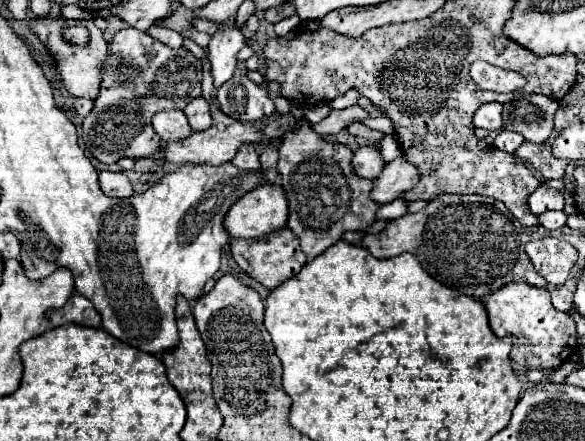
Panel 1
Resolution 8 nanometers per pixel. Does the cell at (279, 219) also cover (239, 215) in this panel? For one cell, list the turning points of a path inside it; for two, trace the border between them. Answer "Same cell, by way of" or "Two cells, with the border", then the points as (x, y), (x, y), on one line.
Same cell, by way of (278, 206), (244, 210)

